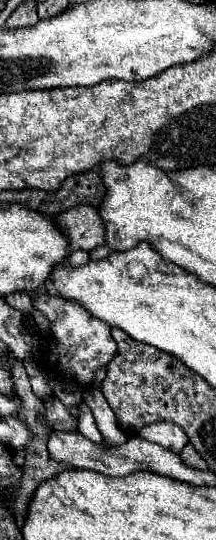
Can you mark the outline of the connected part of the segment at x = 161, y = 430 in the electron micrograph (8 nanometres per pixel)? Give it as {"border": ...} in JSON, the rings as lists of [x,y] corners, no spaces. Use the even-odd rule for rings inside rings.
{"border":[[[155,422],[155,424],[149,424],[145,428],[139,430],[139,436],[149,440],[149,442],[155,442],[175,454],[181,452],[181,448],[189,442],[185,432],[177,426],[177,424],[171,424],[171,422]]]}

